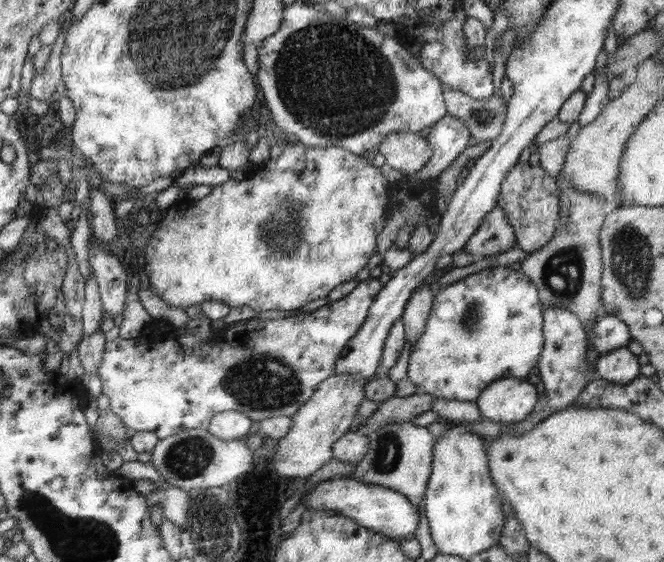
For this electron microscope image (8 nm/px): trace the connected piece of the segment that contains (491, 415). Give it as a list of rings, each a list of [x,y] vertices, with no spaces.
[[[508,377],[491,382],[476,404],[481,414],[494,422],[518,423],[530,416],[538,402],[535,384]]]

